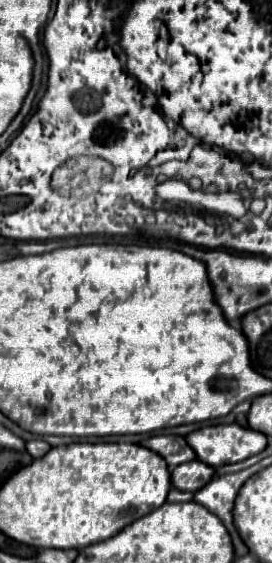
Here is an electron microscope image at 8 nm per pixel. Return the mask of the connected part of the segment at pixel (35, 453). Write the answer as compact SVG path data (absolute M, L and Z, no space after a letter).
M36 439L36 441L30 441L30 443L26 445L26 449L28 449L28 453L30 453L32 457L40 459L40 457L44 457L44 455L50 451L50 445L48 445L46 441L42 441L42 439Z

